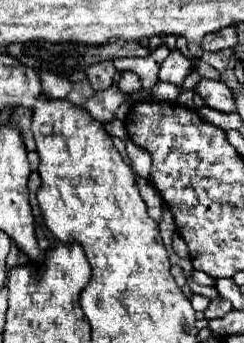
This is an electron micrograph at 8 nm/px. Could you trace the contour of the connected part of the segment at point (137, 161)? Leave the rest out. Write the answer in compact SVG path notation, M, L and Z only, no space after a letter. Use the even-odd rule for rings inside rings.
M131 139L125 141L125 147L127 147L127 155L131 159L131 167L135 169L135 173L139 177L147 179L149 177L149 169L151 169L151 155L143 147L135 145Z

